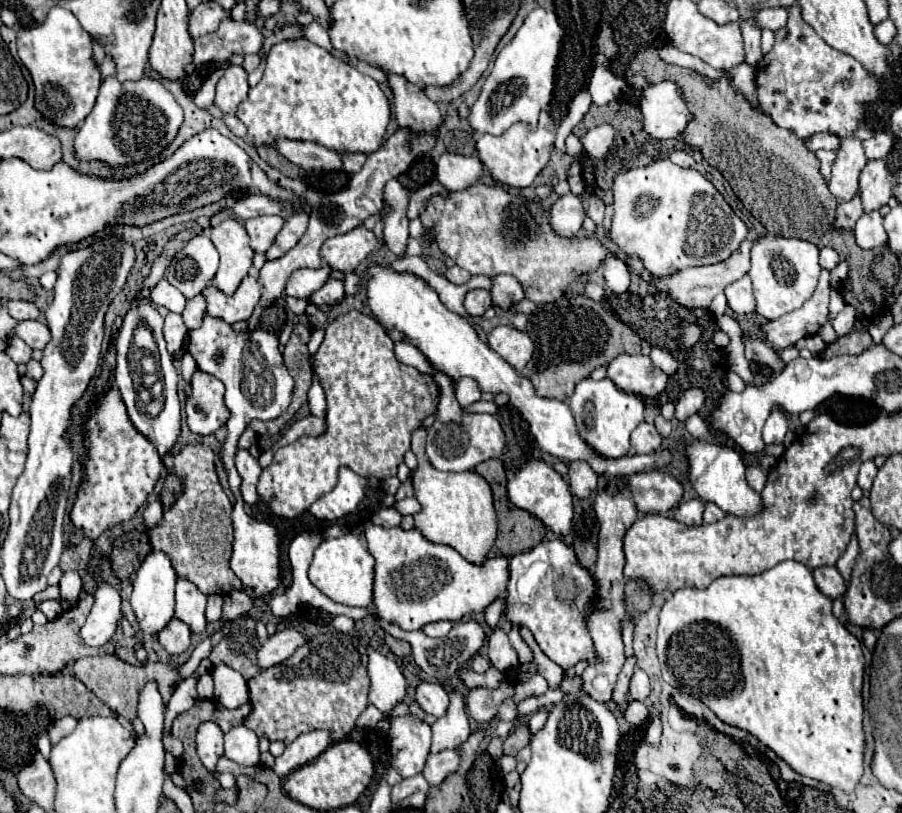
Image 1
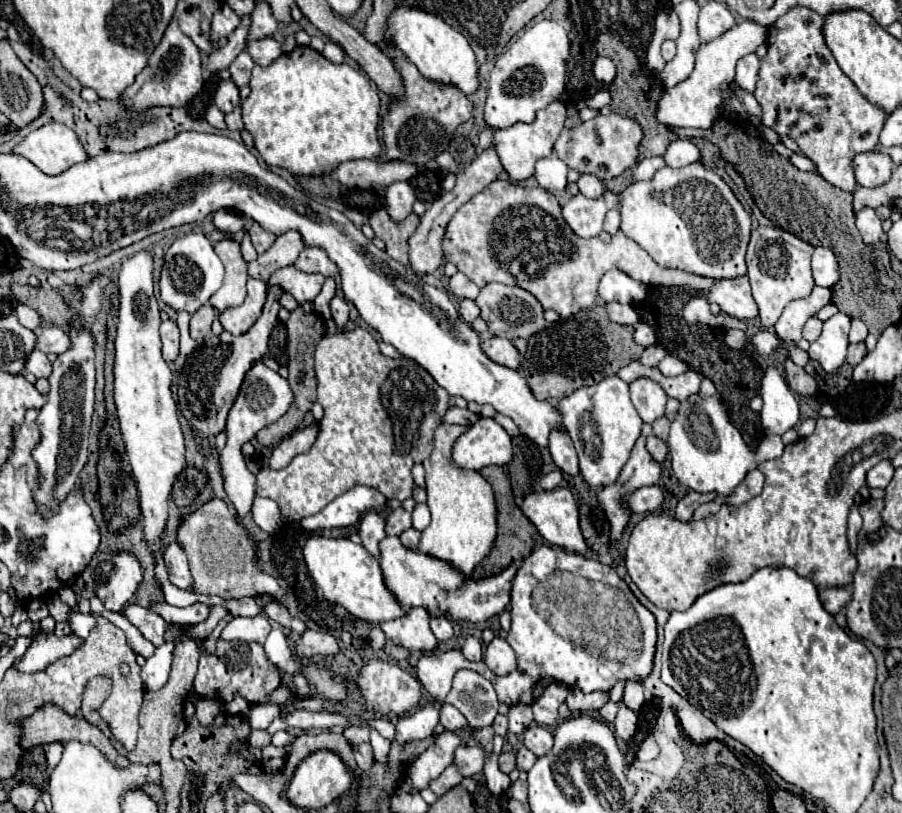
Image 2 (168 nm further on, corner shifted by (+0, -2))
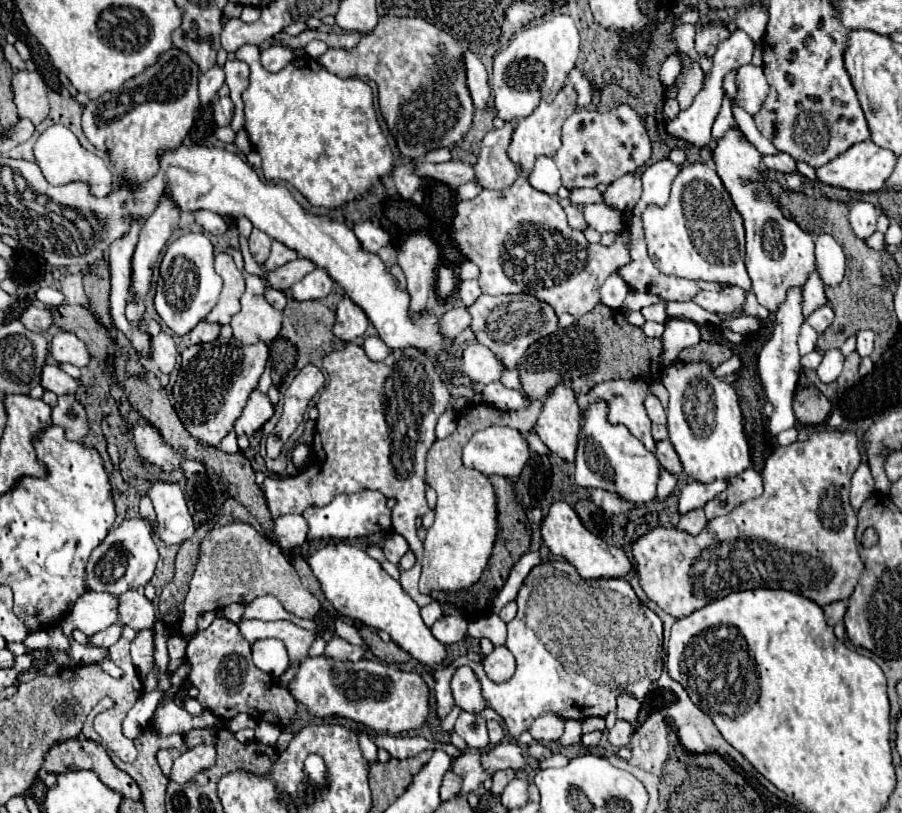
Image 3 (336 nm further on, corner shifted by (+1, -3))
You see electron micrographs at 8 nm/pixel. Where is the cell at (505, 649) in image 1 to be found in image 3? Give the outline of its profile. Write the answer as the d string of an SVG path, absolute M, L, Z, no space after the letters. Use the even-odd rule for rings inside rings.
M496 647L488 657L482 659L482 665L488 679L492 679L494 683L502 683L514 675L516 661L508 647Z

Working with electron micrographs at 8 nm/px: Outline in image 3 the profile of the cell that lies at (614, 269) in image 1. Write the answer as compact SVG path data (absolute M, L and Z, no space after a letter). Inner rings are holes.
M614 273L614 275L610 275L610 277L604 281L604 285L602 285L602 289L600 289L600 301L602 301L606 307L610 307L610 309L620 309L620 307L622 307L622 301L624 301L624 297L626 297L628 291L630 291L630 289L628 289L626 283L622 281L622 277L620 277L618 273Z

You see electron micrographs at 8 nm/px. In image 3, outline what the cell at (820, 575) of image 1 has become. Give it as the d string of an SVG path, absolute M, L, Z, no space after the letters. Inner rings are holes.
M838 601L838 603L832 603L830 607L824 607L826 621L828 621L828 625L832 625L832 627L842 621L844 613L846 613L846 603L844 603L844 601Z

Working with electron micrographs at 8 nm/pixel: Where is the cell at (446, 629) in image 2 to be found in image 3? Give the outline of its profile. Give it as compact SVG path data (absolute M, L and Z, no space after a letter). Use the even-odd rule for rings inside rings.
M444 615L432 625L432 633L444 645L462 641L466 637L466 619L460 615Z

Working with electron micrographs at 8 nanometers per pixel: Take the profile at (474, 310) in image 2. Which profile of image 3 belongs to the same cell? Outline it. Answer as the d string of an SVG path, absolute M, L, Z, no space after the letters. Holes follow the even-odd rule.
M454 307L440 317L440 333L448 339L456 339L470 325L470 315L466 307Z

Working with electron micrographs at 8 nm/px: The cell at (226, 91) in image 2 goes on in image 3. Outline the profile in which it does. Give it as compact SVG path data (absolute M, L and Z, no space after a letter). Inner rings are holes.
M218 97L214 101L214 121L218 127L230 125L234 115L234 103L230 101L230 97Z

